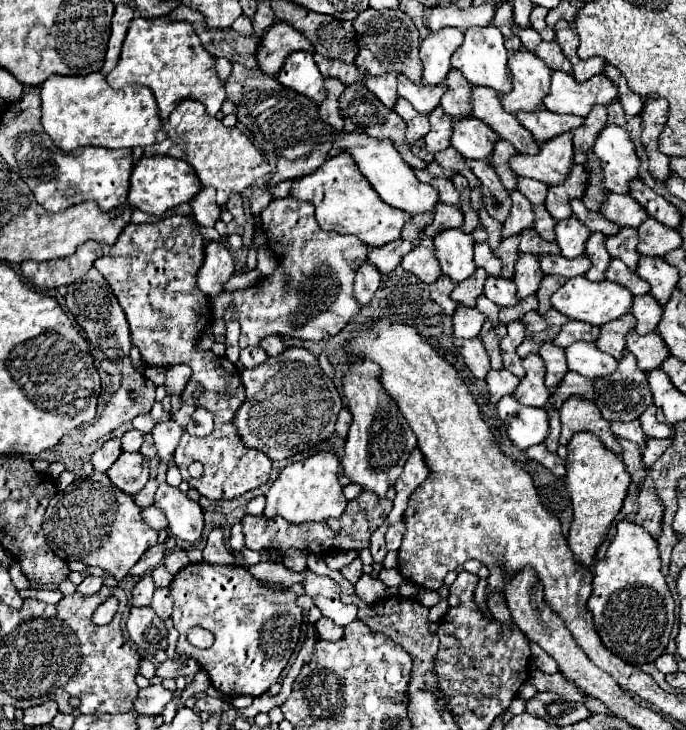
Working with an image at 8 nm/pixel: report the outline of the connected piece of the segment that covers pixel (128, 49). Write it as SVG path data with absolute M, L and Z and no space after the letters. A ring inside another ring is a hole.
M134 18L130 22L126 40L122 44L122 54L116 68L106 76L106 82L112 88L122 88L124 84L142 84L148 86L158 102L158 114L162 120L178 106L178 102L190 98L206 106L210 116L216 116L222 102L226 100L222 92L222 82L216 76L212 56L202 48L190 22L168 20L168 18Z

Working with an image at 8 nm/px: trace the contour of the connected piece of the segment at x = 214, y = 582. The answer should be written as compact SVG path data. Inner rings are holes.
M206 562L188 564L184 570L180 570L170 584L170 594L174 602L174 612L172 612L174 628L180 632L176 654L194 658L208 672L210 682L216 690L232 698L242 696L242 694L260 696L272 684L278 682L284 666L288 664L292 652L296 650L298 636L300 636L302 608L296 606L296 594L278 592L260 584L260 580L256 580L246 568L238 564L212 566ZM194 626L200 626L214 634L214 644L208 650L200 650L186 640L188 630Z

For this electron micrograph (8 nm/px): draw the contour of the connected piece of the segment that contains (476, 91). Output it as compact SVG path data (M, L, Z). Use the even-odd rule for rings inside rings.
M472 86L472 116L486 122L502 140L508 140L518 152L534 154L538 150L538 142L534 136L510 114L502 108L498 92L488 86Z

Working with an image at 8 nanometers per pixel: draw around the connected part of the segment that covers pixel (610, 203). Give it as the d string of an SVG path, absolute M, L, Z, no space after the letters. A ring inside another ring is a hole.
M616 192L604 194L600 212L610 222L614 222L618 226L632 226L632 228L638 228L648 218L646 210L642 206L638 206L638 202L634 198L630 198L630 194L616 194Z

